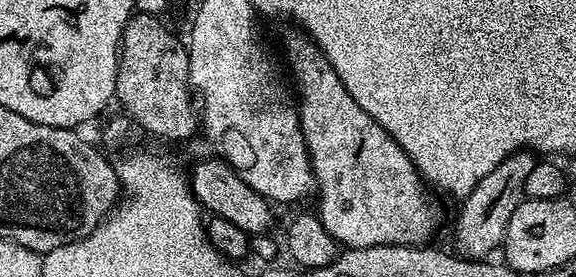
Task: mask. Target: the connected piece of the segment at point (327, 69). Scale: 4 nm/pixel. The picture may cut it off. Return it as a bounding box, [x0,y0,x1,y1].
[286,32,442,250]

